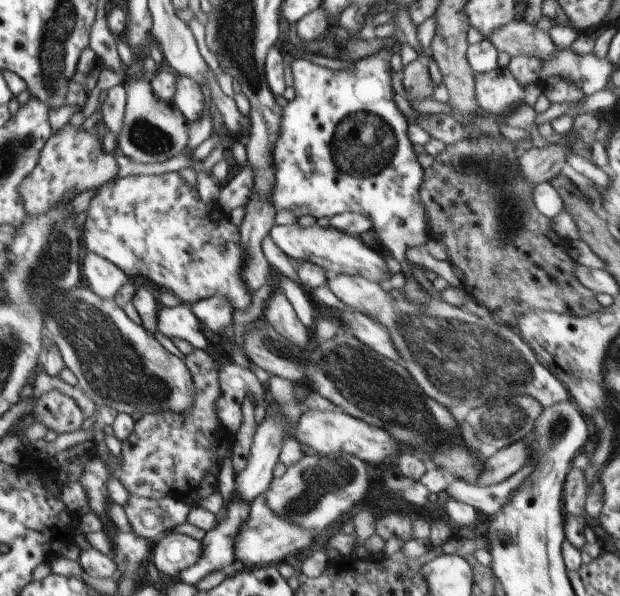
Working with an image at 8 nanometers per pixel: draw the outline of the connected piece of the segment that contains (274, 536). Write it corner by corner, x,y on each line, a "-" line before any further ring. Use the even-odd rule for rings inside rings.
259,494
252,502
251,513
235,538
235,560
242,560
246,564
244,568
272,564
284,568
286,558
300,550
306,550
312,543
316,544
315,539
319,532
288,522
285,518
278,516
267,505
265,494

